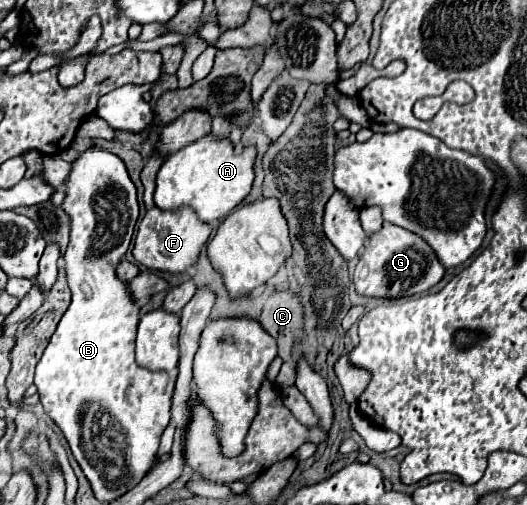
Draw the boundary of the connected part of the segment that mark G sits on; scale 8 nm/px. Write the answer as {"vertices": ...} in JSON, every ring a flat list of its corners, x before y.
{"vertices":[[389,221,383,223,381,231,371,235,357,267,355,267,355,289,365,297,413,297,417,293,429,291,443,277,445,269,439,265,431,247,411,231,397,227]]}

